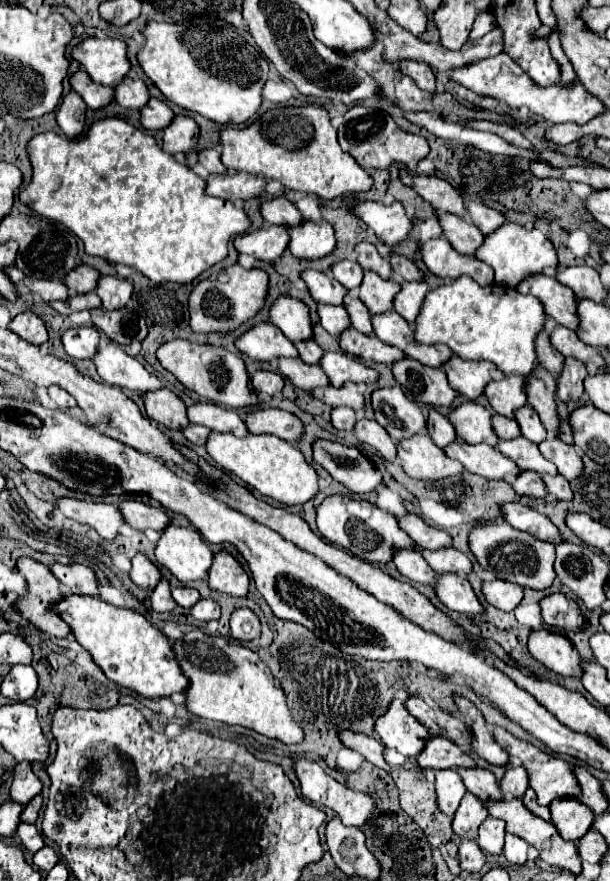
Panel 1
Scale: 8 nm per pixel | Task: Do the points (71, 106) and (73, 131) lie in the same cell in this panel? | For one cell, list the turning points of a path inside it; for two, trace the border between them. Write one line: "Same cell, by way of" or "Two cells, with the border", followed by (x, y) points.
Same cell, by way of (71, 119)

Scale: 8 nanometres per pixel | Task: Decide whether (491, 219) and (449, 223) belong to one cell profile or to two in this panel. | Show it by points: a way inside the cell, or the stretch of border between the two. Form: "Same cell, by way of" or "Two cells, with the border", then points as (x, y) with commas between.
Two cells, with the border (467, 218), (472, 223), (474, 223), (474, 225), (476, 225), (476, 227), (480, 229), (480, 231), (485, 236)

